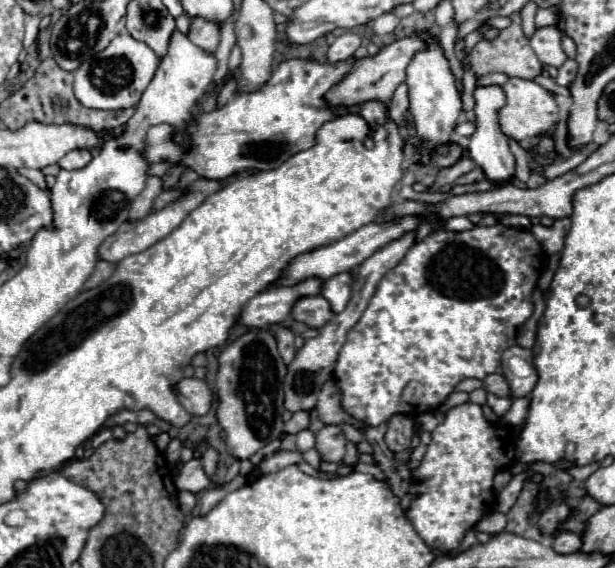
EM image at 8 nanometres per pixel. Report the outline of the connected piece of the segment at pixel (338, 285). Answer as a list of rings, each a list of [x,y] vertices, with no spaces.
[[[338,273],[322,283],[322,295],[330,303],[330,309],[334,313],[344,311],[344,307],[350,301],[350,291],[352,291],[350,273]]]

